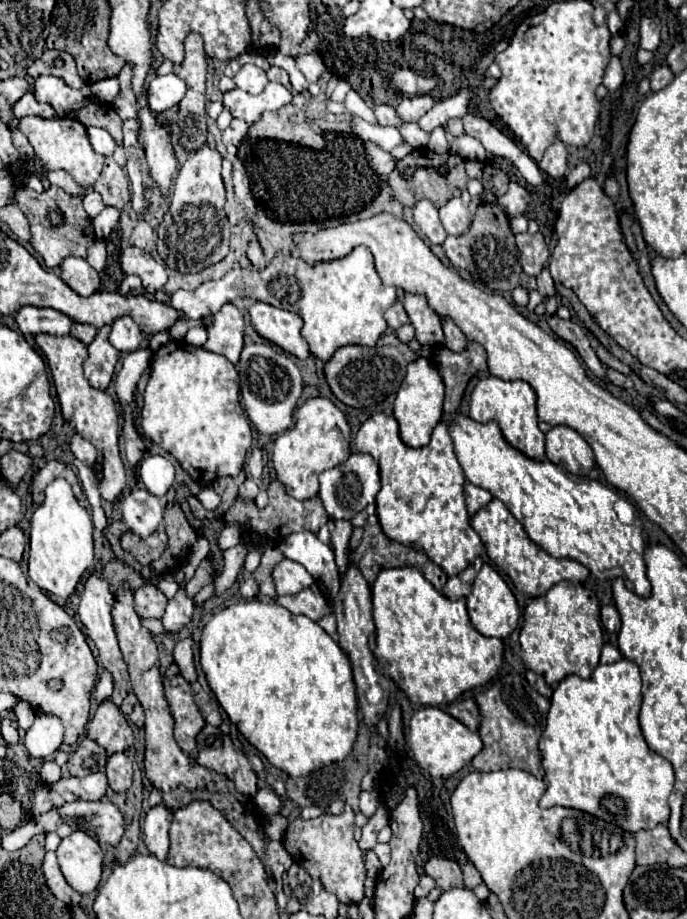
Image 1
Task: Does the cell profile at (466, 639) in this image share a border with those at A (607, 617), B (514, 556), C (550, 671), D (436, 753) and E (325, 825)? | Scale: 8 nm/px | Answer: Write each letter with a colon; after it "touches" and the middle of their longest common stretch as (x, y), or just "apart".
A: apart
B: apart
C: apart
D: touches (431, 705)
E: apart

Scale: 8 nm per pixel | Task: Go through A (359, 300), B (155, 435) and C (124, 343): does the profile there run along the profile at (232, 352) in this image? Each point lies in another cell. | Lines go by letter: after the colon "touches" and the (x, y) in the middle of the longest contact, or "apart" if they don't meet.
A: touches (221, 307)
B: touches (220, 354)
C: apart

